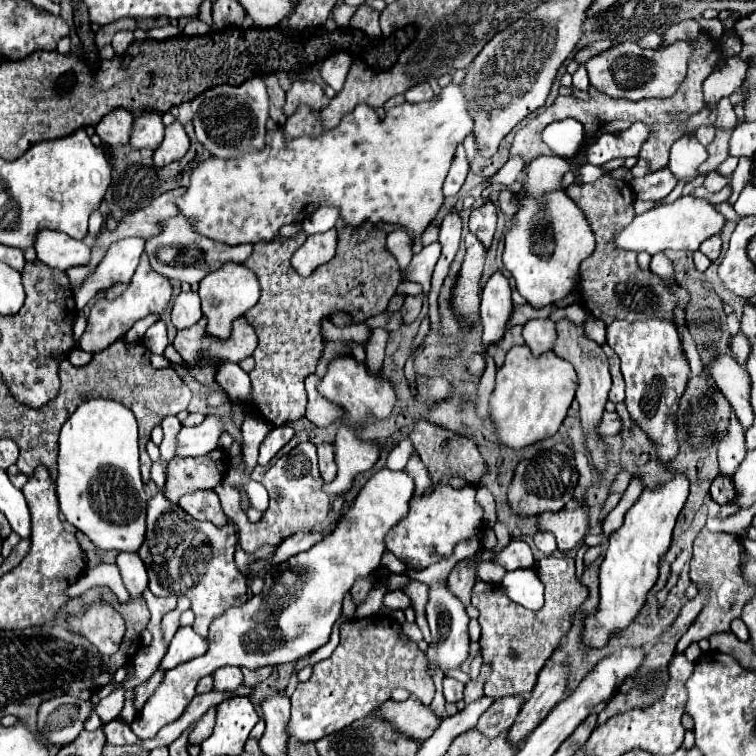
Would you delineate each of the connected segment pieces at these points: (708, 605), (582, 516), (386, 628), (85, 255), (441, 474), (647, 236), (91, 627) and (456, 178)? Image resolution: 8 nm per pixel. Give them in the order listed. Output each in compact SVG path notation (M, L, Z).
M703 528L699 532L699 536L695 538L695 544L693 544L693 560L691 560L691 572L689 572L689 576L691 576L691 582L695 582L699 590L703 586L709 586L707 588L707 602L705 602L701 614L691 624L691 628L687 630L687 634L679 640L677 652L683 652L691 642L699 642L701 638L709 638L713 632L725 632L725 630L729 630L731 620L741 616L741 610L743 610L745 602L755 594L753 586L745 586L745 580L741 578L741 538L735 536L735 534L725 534L725 532L713 534L707 528Z
M573 500L559 512L541 514L539 524L541 530L549 530L555 534L561 552L569 552L577 548L583 536L587 534L587 508Z
M377 614L341 626L341 642L335 652L313 666L307 682L301 682L291 696L289 734L301 742L315 742L351 722L365 718L391 698L395 688L405 688L423 704L431 704L435 686L427 674L427 658L409 640L395 618Z
M41 230L41 234L37 234L35 252L37 260L41 260L49 268L59 270L89 262L89 246L85 242L53 230Z
M417 418L415 420L415 426L409 434L409 440L413 442L415 450L419 452L425 468L429 470L429 476L433 480L433 486L437 484L451 484L451 486L471 486L471 484L477 484L483 476L483 458L477 450L477 444L463 436L463 434L457 434L457 432L451 432L443 426L437 426L429 420L423 420L423 418Z
M681 196L671 204L659 204L651 210L647 210L645 214L635 216L635 220L617 234L615 244L623 250L649 252L649 254L657 254L663 250L691 250L691 252L695 252L695 250L699 250L701 242L719 234L721 228L725 226L725 222L727 220L715 208L715 204L707 202L705 198Z
M95 602L83 618L69 618L71 630L83 634L101 654L113 654L125 636L125 622L113 606Z
M459 146L457 152L455 152L451 170L449 170L447 178L445 178L445 186L443 186L445 196L455 196L461 190L467 172L469 172L469 164L467 164L467 156L465 156L465 148Z

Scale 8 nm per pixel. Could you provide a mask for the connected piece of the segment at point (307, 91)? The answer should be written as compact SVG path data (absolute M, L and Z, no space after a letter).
M297 80L287 90L285 116L291 116L299 104L309 104L309 106L313 106L313 110L321 110L323 102L325 102L325 92L319 84L307 82L307 80Z

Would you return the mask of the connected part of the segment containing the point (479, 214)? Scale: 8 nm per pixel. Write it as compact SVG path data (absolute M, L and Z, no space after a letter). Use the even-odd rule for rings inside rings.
M487 200L481 208L471 212L469 232L475 234L481 240L481 244L489 250L491 240L493 240L493 232L495 232L495 224L497 224L497 208Z

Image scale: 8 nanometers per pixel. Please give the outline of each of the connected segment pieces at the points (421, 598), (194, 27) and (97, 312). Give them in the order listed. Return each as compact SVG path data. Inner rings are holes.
M411 580L409 584L403 586L403 592L409 594L409 600L413 602L413 610L415 610L415 622L421 628L423 636L427 643L431 642L431 634L429 634L429 626L425 624L425 602L427 602L427 584L423 582L415 582Z
M193 18L185 28L183 28L183 32L185 34L191 34L191 36L197 36L197 34L207 34L211 28L207 26L207 24L203 24L201 20L197 20L197 18Z
M143 254L143 256L141 256L141 262L139 262L139 268L135 270L129 288L127 288L117 300L97 300L97 302L95 302L95 306L93 306L91 312L89 312L87 328L85 328L83 336L79 338L79 348L85 350L85 352L91 352L91 354L109 348L115 340L119 340L121 336L125 336L137 320L145 318L145 316L151 314L151 312L161 314L161 312L165 310L165 306L169 304L171 294L173 294L173 290L171 290L169 280L163 278L161 274L157 274L157 272L149 266L147 254Z

